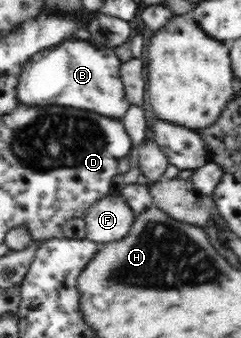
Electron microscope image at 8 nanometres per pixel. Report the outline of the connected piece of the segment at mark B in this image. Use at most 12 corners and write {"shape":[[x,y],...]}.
{"shape":[[64,41],[29,57],[25,105],[121,119],[131,106],[112,47]]}

